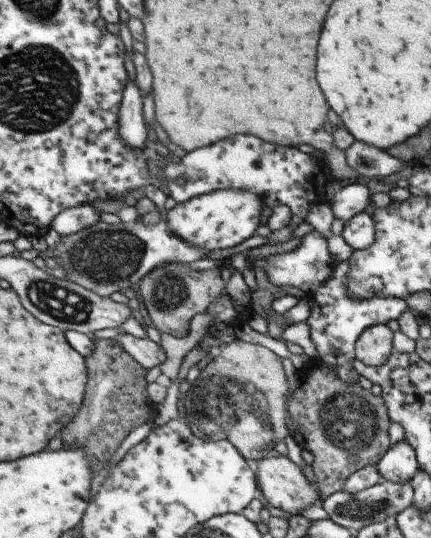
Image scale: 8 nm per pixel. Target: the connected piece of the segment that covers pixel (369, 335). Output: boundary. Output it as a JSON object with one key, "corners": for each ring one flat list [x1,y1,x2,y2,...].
{"corners":[[376,324,364,329,354,344,354,355,364,365,377,368,392,353,393,332,386,324]]}

